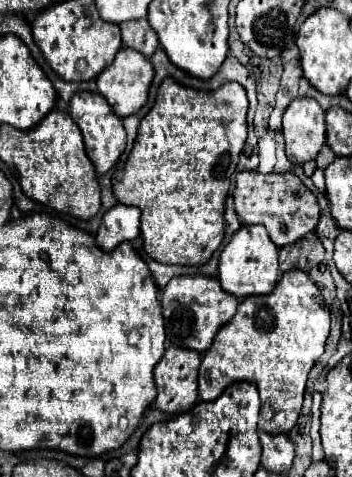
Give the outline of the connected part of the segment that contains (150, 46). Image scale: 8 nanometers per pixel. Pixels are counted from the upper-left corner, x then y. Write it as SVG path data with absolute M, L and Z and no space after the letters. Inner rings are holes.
M135 19L135 21L125 21L119 25L121 35L123 35L123 45L139 51L145 57L151 57L159 45L157 33L151 29L147 19Z

